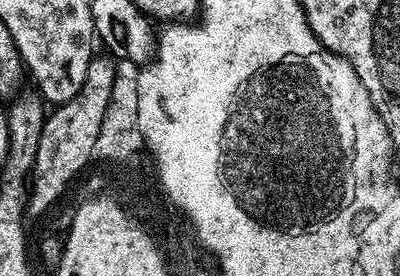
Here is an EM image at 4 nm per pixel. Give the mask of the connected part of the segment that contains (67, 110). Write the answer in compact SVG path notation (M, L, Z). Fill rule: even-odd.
M94 55L89 60L87 79L79 87L75 99L64 101L46 116L43 135L40 136L35 163L30 169L29 195L26 198L26 214L33 217L45 212L65 191L71 179L93 157L96 139L106 128L105 116L113 101L113 88L117 85L117 69L109 57Z

